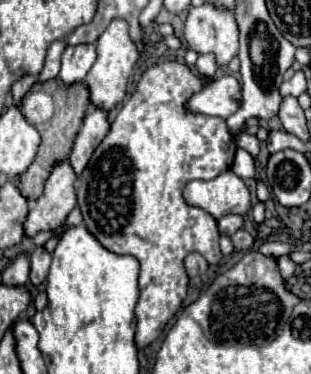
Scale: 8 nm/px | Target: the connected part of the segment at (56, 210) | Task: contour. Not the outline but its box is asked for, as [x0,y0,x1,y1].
[24,161,76,237]

